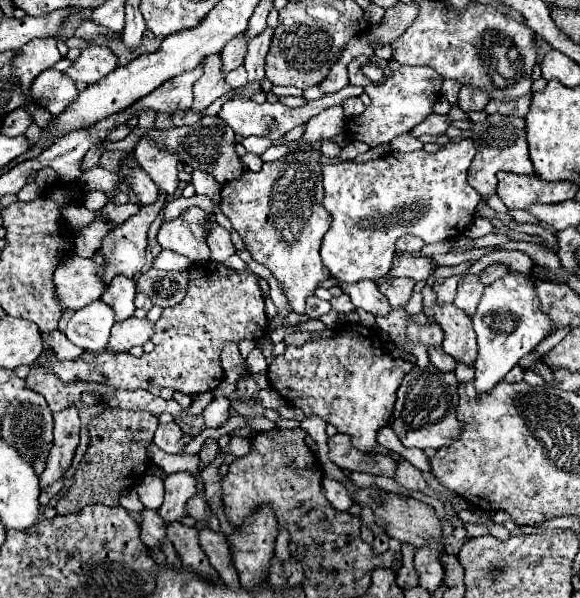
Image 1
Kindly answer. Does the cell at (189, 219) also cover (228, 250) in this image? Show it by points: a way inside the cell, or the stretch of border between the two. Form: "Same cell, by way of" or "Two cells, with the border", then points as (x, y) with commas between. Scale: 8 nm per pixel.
Two cells, with the border (211, 259), (211, 251), (209, 251), (208, 243), (205, 241), (205, 221), (215, 221)

